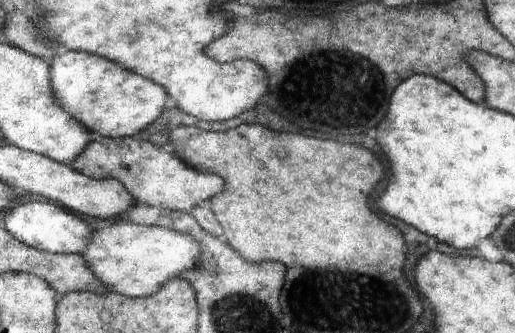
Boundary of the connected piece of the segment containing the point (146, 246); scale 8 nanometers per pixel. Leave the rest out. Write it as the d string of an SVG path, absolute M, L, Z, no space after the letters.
M119 219L118 224L96 230L95 238L81 255L109 290L134 298L155 295L169 281L192 271L200 264L204 252L201 244L188 233Z

